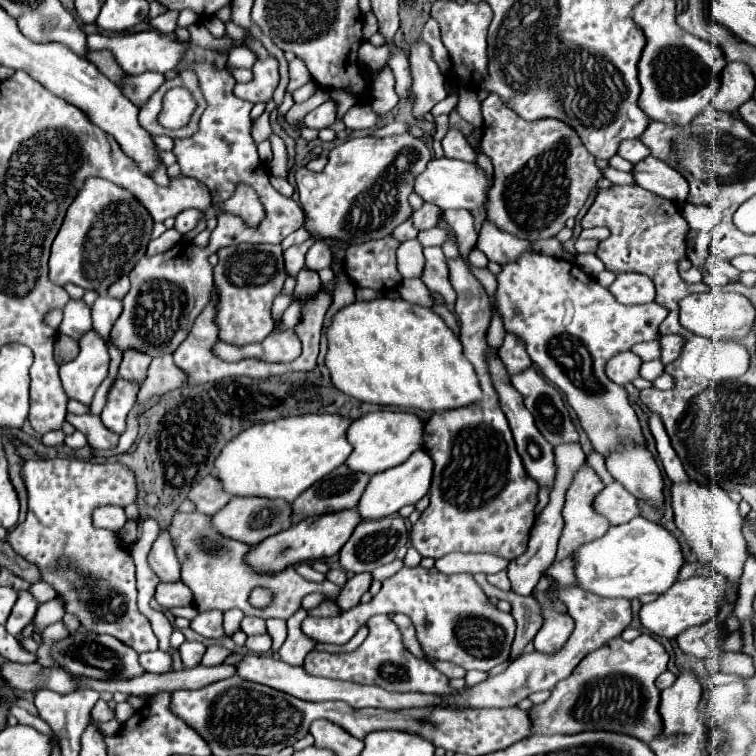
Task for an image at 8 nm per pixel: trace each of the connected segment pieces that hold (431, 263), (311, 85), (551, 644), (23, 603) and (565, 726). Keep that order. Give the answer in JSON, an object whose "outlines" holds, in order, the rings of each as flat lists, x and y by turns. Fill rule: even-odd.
{"outlines":[[[438,246,424,248,424,258,426,258,426,266,420,280,426,284,428,290,442,294,446,304,454,304,456,292,448,282,448,268,446,268,446,258,442,250]],[[308,82,308,84,304,84,302,88,294,90,294,92,292,92,292,98,294,98,296,104,302,104,302,102,306,102,306,100,314,94,314,90,316,90,316,82]],[[538,592,534,596,542,604,542,610,544,610,544,626,534,636,534,648,538,652,542,652,542,654,554,654,554,652,558,652,562,648,566,638,572,634,574,622,572,622,572,618,568,614,564,614,564,616,554,614,548,608,548,600,546,600,544,592]],[[20,590,18,592,18,600,16,600,14,608,12,608,12,614,10,614,8,622,6,622,8,632,18,636,22,632,22,628,32,622,34,614,36,614,36,608,38,608,36,598,28,590]],[[640,634,636,640,626,642,620,636,608,640,602,648,590,652,584,656,584,660,576,666,576,670,562,682,556,684,552,690,552,696,534,706,534,732,536,734,580,734,580,732,616,732,616,734,628,734,642,742,654,740,662,732,662,718,658,714,658,702,660,702,660,690,656,688,656,678,666,670,668,664,668,652,664,646,654,640,650,634]]]}

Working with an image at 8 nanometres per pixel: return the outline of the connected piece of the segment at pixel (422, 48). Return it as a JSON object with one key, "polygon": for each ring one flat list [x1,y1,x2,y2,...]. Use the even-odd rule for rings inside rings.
{"polygon":[[410,40,410,66,412,66,412,92,416,96,412,112,416,118,424,118,434,104,448,96,444,88,446,76,440,72,432,58,432,48,424,40]]}

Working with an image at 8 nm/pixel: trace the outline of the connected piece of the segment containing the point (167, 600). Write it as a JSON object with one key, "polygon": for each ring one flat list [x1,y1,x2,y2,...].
{"polygon":[[160,582,154,598,162,608,178,608,178,606,192,606,194,604,194,596,184,582,176,582,176,584,162,584]]}

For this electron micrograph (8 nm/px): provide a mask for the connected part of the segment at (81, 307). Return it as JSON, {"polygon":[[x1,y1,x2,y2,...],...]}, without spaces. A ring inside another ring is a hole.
{"polygon":[[70,300,64,308,64,318,58,332,74,340,80,340,90,328,92,328,90,308,84,304,84,300]]}

